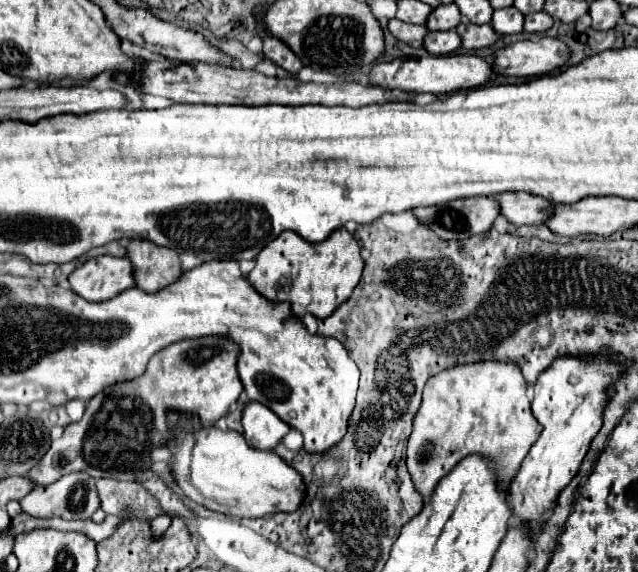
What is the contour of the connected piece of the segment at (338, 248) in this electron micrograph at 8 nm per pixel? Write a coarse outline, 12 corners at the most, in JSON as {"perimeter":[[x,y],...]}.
{"perimeter":[[347,228],[279,234],[247,280],[297,318],[327,318],[361,280]]}

